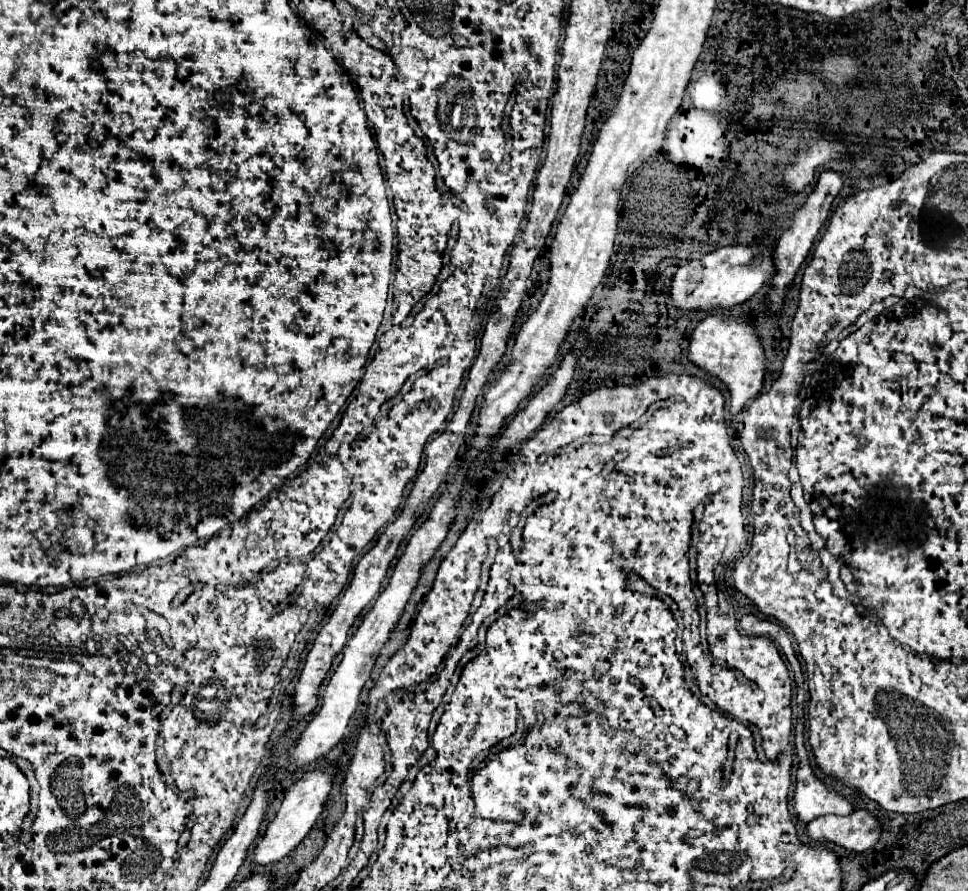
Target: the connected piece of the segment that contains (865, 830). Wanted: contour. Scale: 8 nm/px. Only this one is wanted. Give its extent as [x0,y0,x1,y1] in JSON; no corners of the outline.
[807,808,881,852]

